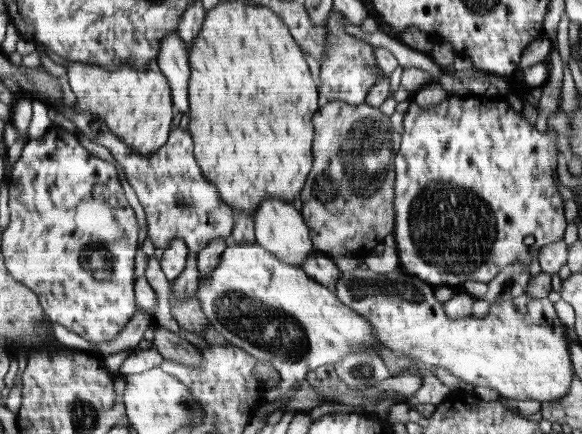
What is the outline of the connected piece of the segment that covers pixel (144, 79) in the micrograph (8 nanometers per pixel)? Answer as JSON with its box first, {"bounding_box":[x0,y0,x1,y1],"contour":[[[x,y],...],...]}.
{"bounding_box":[63,63,172,157],"contour":[[[70,63],[63,71],[68,78],[76,103],[72,106],[76,112],[96,114],[132,151],[138,155],[150,157],[163,148],[172,128],[172,101],[167,78],[155,64],[147,70],[136,67],[120,67],[120,70],[108,70],[97,65]]]}

